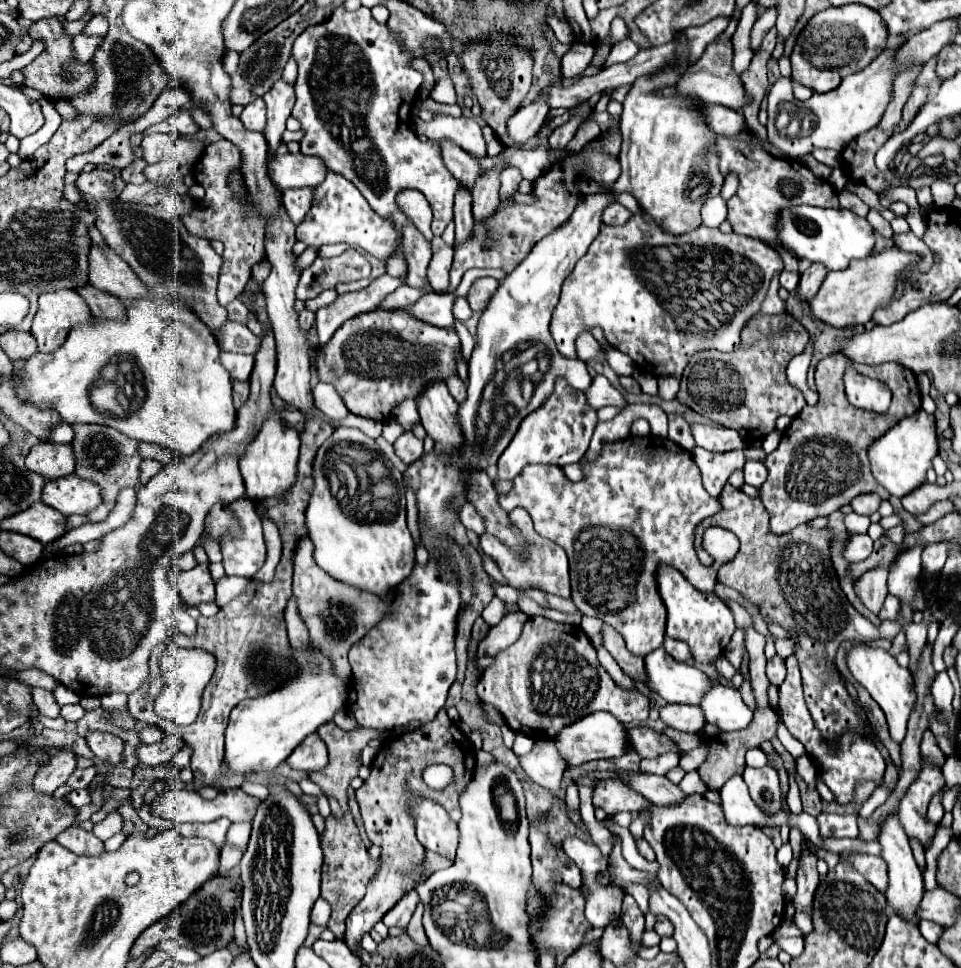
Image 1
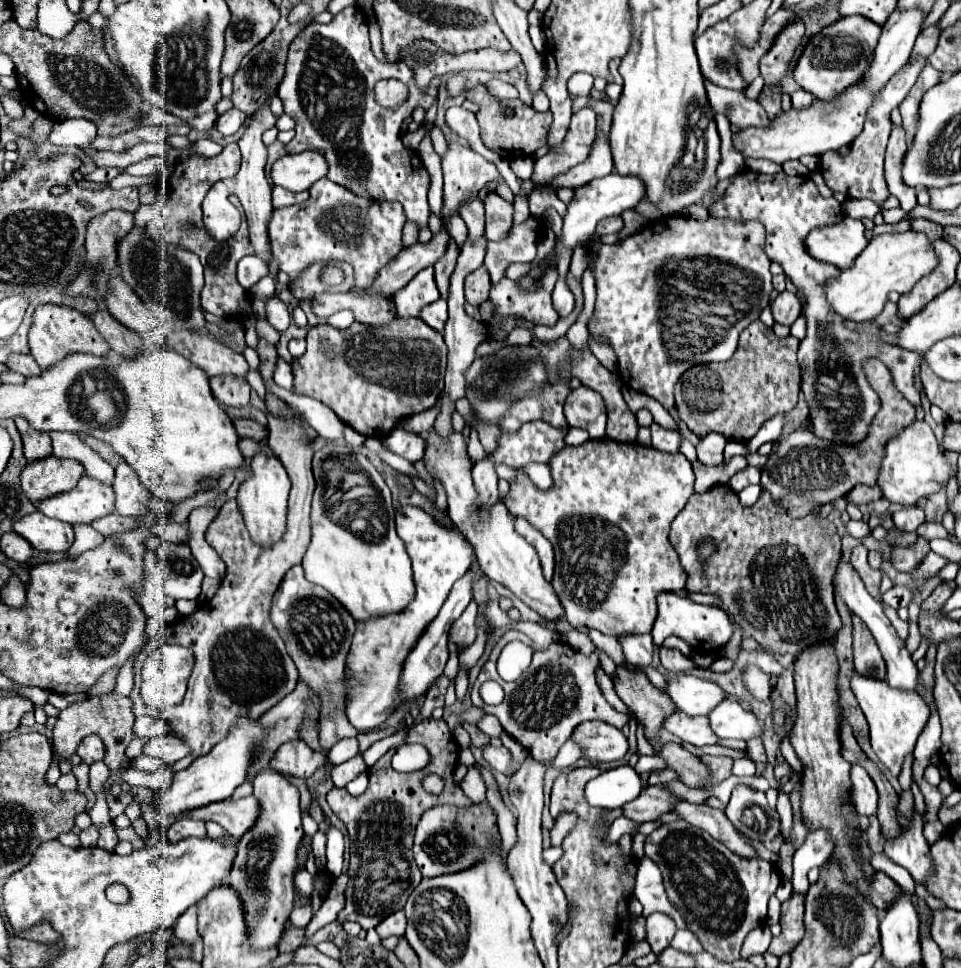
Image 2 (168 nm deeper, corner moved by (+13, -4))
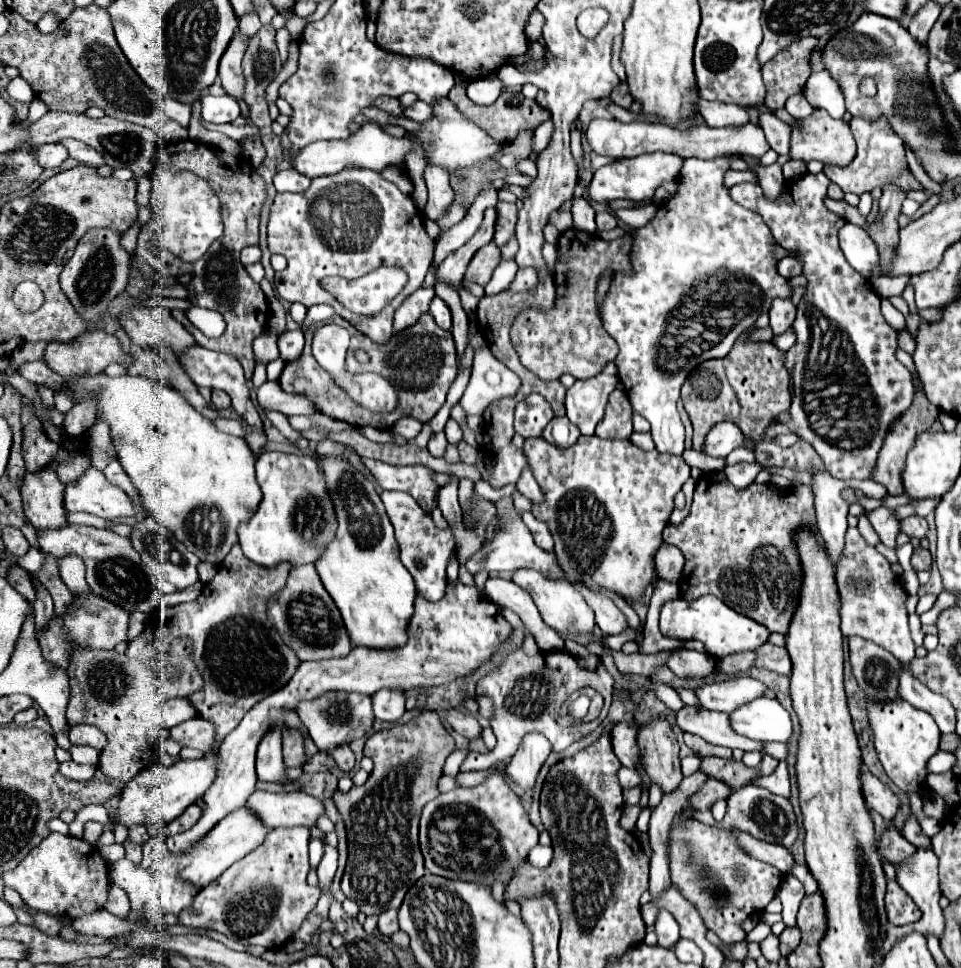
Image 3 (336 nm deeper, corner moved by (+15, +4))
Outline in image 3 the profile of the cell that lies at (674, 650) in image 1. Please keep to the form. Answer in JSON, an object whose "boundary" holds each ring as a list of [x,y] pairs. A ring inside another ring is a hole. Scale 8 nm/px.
{"boundary":[[[675,650],[667,666],[679,678],[707,678],[713,672],[715,660],[703,652]]]}

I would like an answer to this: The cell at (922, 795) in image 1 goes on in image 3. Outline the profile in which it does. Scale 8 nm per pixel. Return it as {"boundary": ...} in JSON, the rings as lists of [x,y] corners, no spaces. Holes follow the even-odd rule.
{"boundary":[[[919,848],[911,858],[907,858],[899,868],[897,868],[897,882],[899,886],[913,898],[913,902],[919,906],[919,910],[923,912],[923,918],[917,920],[915,924],[907,924],[905,928],[901,930],[891,930],[891,924],[889,924],[889,932],[887,932],[887,940],[885,940],[885,946],[891,948],[899,938],[903,938],[905,934],[911,934],[911,932],[919,932],[919,934],[933,934],[937,938],[941,938],[943,930],[945,930],[945,918],[943,918],[943,912],[939,908],[939,898],[941,898],[941,890],[939,890],[939,876],[937,876],[937,856],[933,854],[933,850],[923,850]]]}

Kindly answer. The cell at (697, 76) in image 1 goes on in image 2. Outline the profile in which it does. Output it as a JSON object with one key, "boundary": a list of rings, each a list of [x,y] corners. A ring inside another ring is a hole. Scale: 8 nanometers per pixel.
{"boundary":[[[705,82],[705,90],[707,90],[707,100],[711,108],[717,114],[727,116],[731,124],[737,124],[739,128],[769,124],[769,118],[761,108],[761,104],[755,100],[749,100],[745,92],[719,88],[713,82]]]}

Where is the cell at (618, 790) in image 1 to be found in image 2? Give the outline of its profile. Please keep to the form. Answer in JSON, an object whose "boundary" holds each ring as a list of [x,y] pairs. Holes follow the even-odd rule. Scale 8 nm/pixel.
{"boundary":[[[645,786],[635,800],[623,804],[623,816],[633,822],[657,820],[661,814],[669,812],[675,802],[677,802],[677,798],[673,794],[669,794],[667,788]]]}

